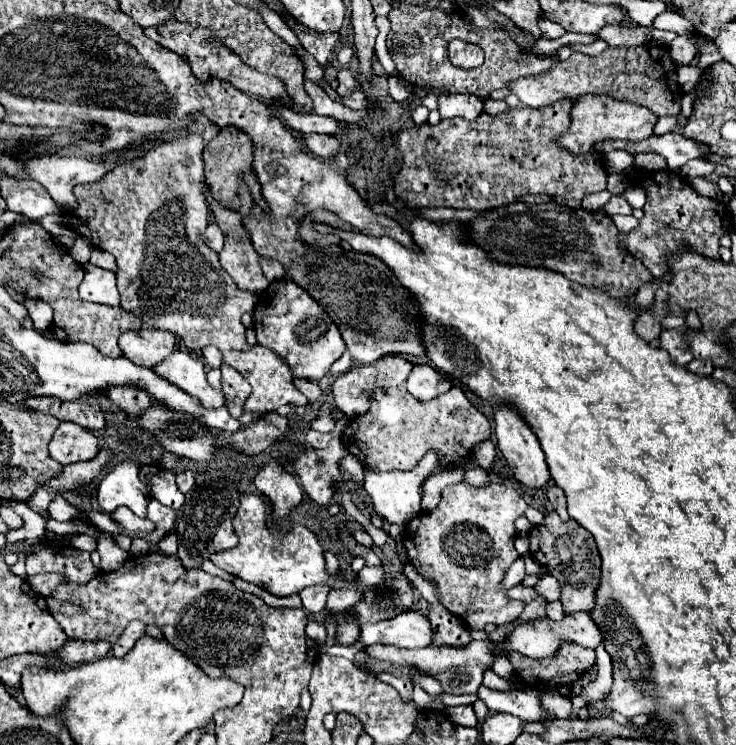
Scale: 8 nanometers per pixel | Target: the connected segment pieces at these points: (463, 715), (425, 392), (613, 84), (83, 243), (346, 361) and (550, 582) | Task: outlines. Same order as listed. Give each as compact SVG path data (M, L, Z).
M455 706L455 708L447 708L445 710L445 716L449 716L449 720L453 720L455 724L461 724L461 726L477 726L479 720L473 712L473 706Z
M417 364L407 380L407 390L417 400L433 400L453 388L453 382L441 374L439 370L431 368L429 364Z
M657 42L643 44L639 48L607 48L599 56L587 56L577 52L565 62L537 78L521 78L511 84L509 90L531 108L545 108L565 98L577 100L585 94L607 94L615 100L635 102L649 108L655 116L679 116L681 112L681 88L677 82L677 64L669 56L669 48Z
M77 238L75 244L73 244L73 248L69 250L69 254L73 254L73 258L79 264L87 264L89 262L89 252L91 252L91 244L85 238Z
M345 352L345 354L331 366L331 374L337 378L337 376L345 374L349 368L351 368L351 356L349 356L349 352Z
M549 574L543 576L535 586L537 586L539 594L543 594L549 602L561 598L561 586L559 586L559 582L557 582L557 578L553 578L553 576L549 576Z

